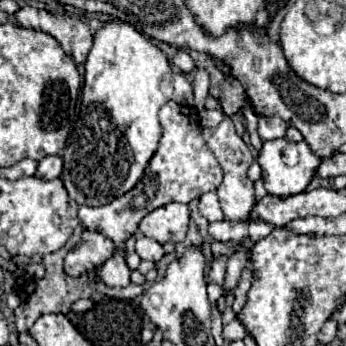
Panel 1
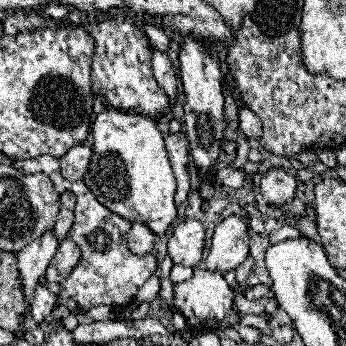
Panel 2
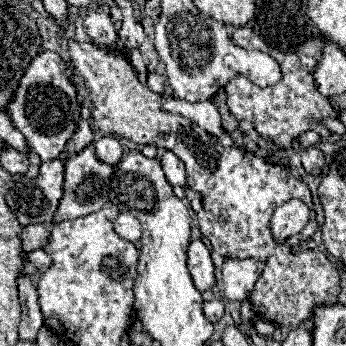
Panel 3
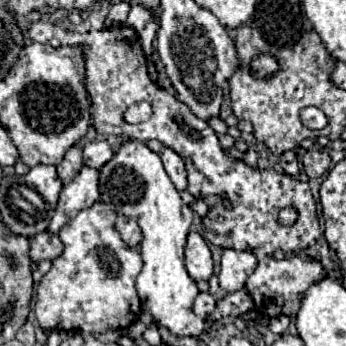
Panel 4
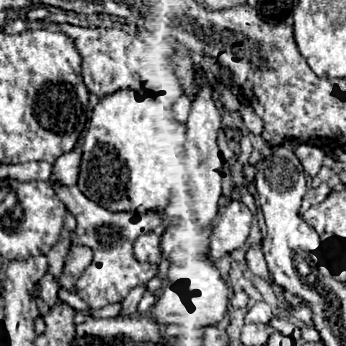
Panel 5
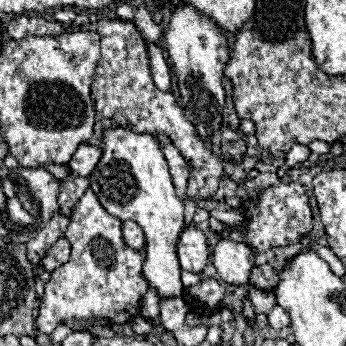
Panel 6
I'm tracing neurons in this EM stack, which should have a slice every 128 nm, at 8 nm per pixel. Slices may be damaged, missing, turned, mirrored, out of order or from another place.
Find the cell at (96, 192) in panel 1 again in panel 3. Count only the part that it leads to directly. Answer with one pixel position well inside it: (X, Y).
(139, 184)

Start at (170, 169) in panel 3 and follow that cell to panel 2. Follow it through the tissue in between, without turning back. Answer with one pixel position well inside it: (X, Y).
(176, 146)

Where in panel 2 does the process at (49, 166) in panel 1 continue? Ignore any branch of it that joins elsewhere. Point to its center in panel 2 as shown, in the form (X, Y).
(74, 166)

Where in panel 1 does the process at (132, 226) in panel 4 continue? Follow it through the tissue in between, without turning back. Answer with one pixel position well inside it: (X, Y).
(147, 249)

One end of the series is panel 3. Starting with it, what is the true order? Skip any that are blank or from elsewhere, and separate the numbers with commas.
3, 4, 6, 2, 5, 1

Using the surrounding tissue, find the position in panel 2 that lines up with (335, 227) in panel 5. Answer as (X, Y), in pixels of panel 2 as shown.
(335, 232)

